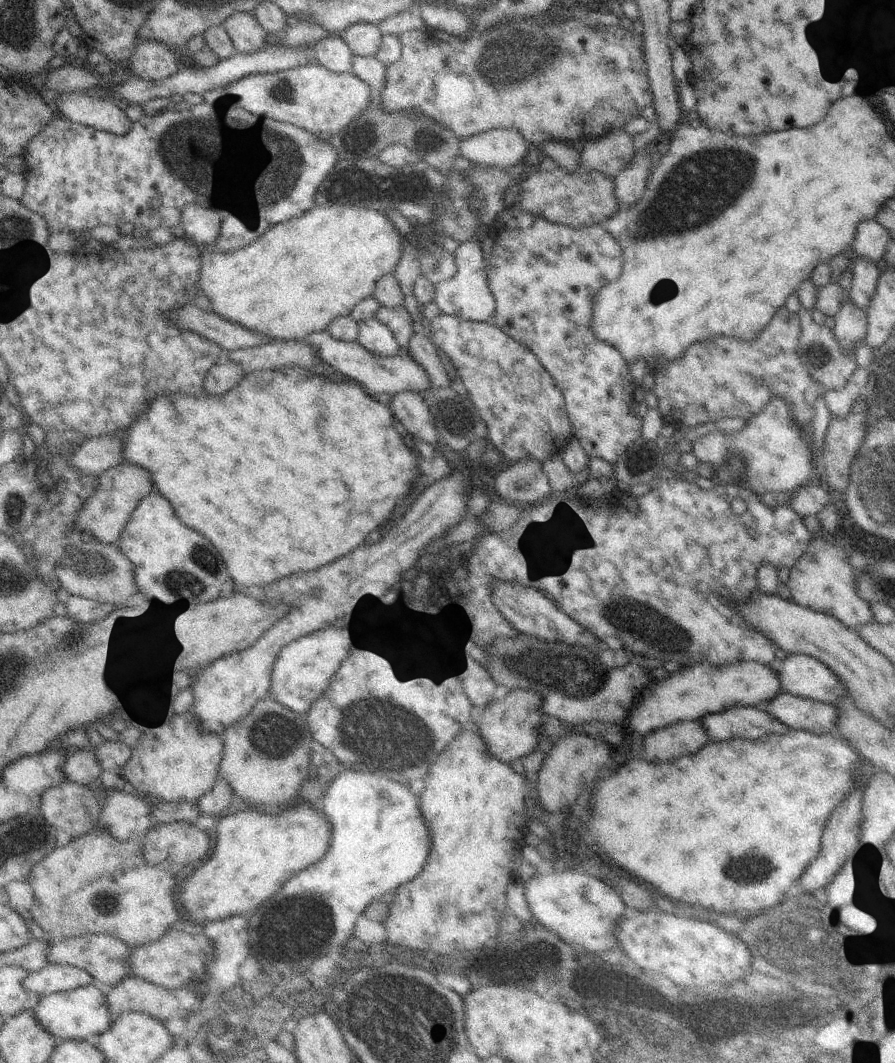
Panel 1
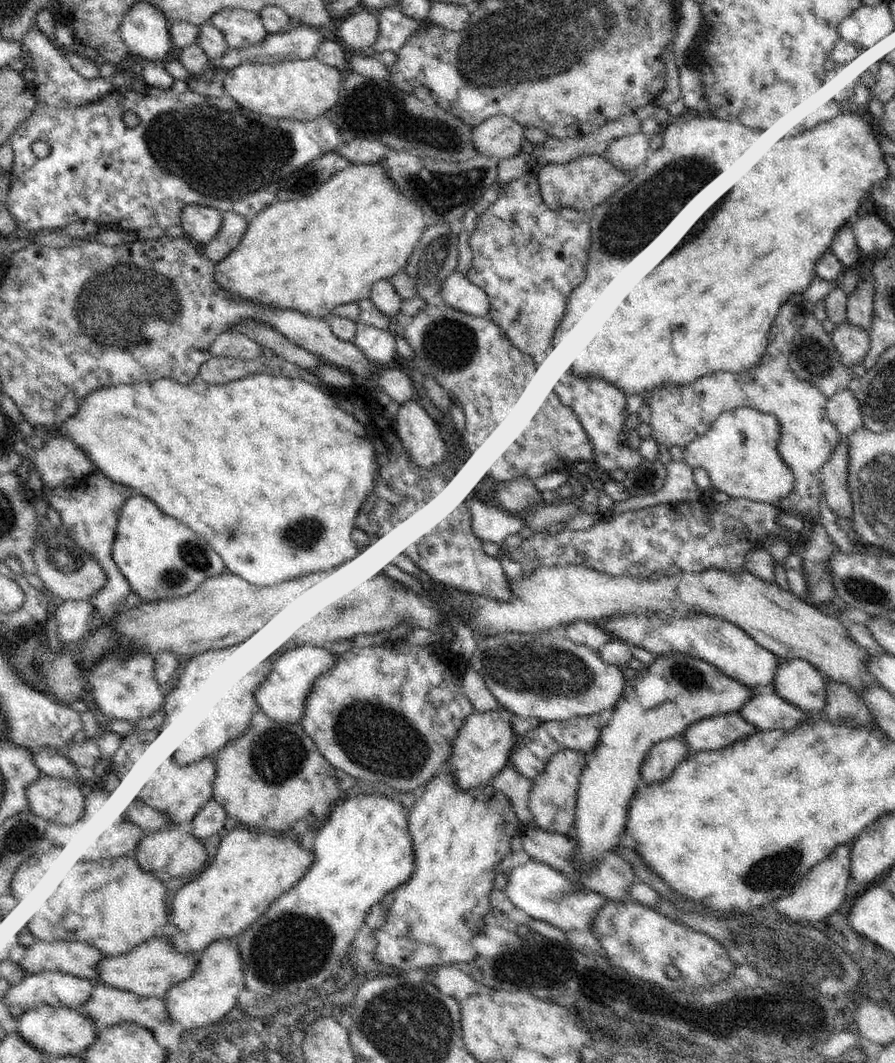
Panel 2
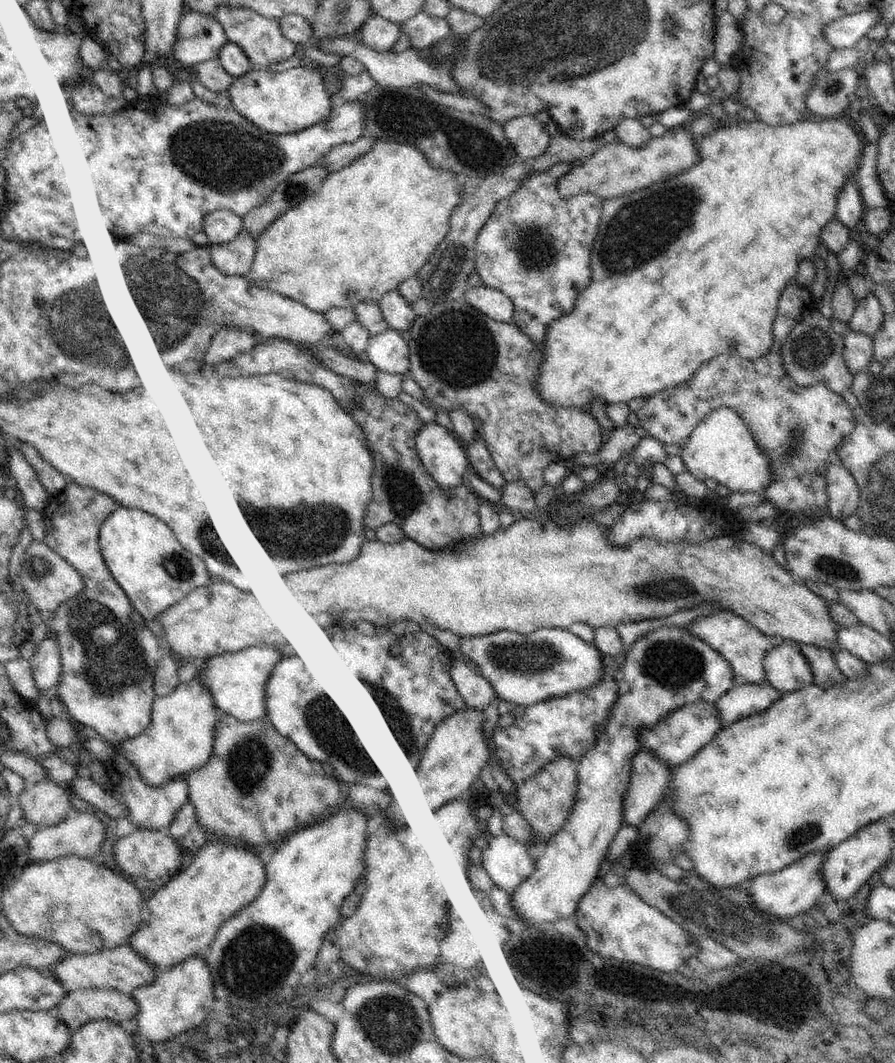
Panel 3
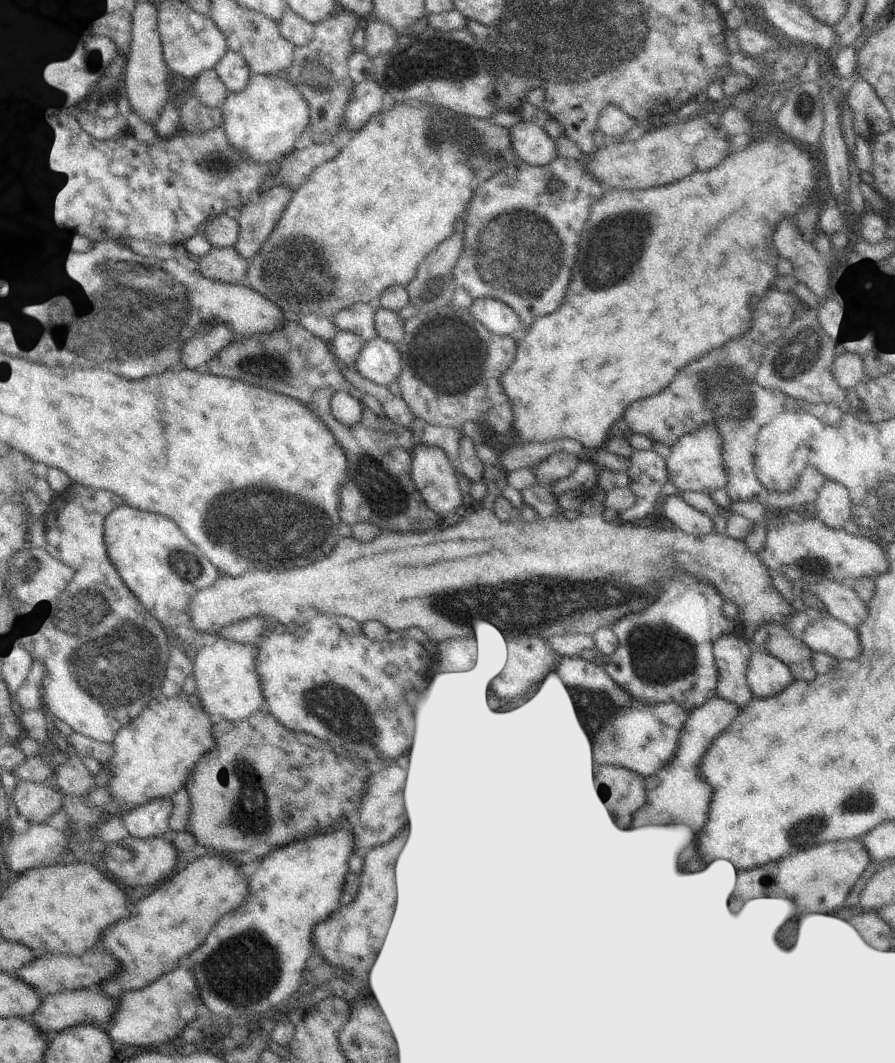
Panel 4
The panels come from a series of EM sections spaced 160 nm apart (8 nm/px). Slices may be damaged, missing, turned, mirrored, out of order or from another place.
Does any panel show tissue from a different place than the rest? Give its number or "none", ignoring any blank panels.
none

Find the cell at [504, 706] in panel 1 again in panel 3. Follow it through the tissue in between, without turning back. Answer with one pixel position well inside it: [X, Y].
[451, 765]

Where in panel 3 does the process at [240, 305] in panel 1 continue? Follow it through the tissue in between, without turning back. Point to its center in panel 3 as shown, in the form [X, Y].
[368, 228]

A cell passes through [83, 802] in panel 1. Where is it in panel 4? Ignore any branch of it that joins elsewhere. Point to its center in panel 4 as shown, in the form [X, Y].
[36, 801]

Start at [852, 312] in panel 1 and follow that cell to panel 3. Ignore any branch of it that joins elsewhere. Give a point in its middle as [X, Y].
[858, 348]

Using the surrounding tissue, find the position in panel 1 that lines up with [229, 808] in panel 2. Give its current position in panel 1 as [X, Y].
[222, 801]

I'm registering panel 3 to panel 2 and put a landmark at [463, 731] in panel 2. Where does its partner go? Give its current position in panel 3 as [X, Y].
[466, 720]

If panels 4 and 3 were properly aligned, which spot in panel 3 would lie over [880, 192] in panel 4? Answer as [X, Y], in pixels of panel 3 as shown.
[890, 187]

